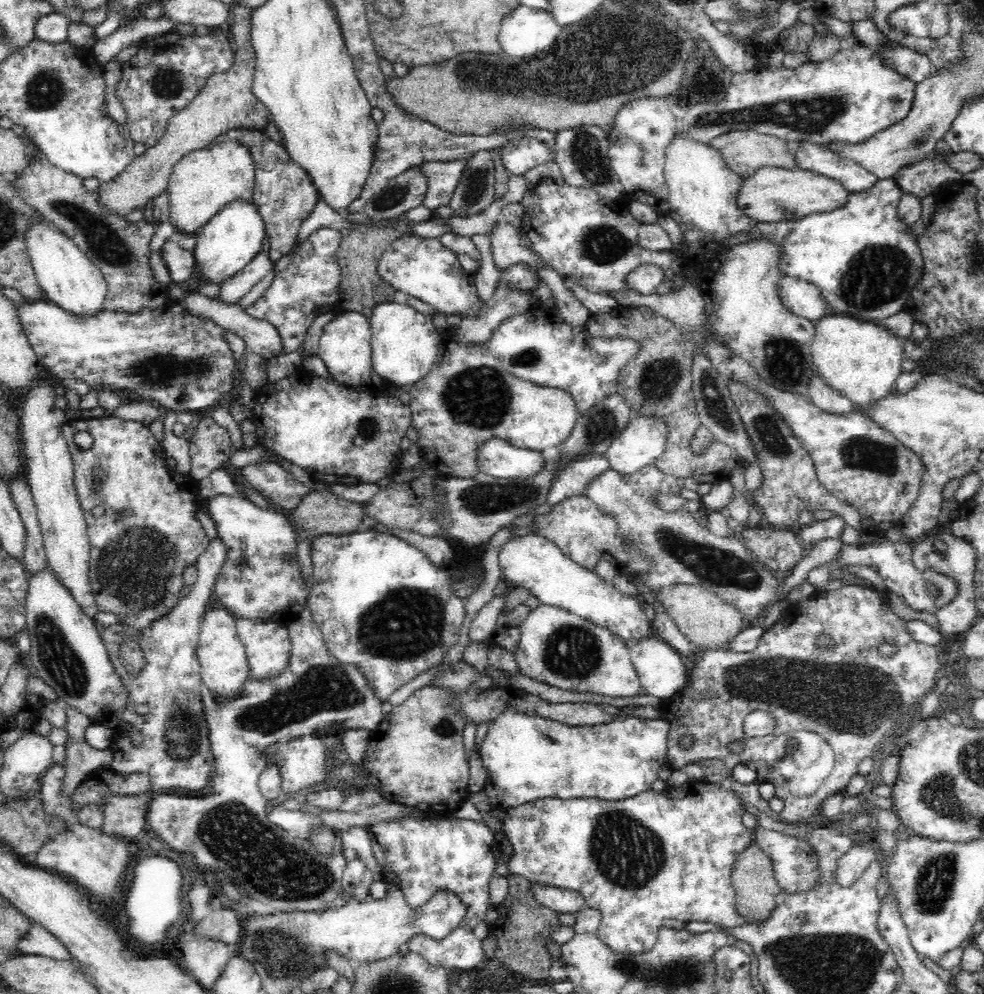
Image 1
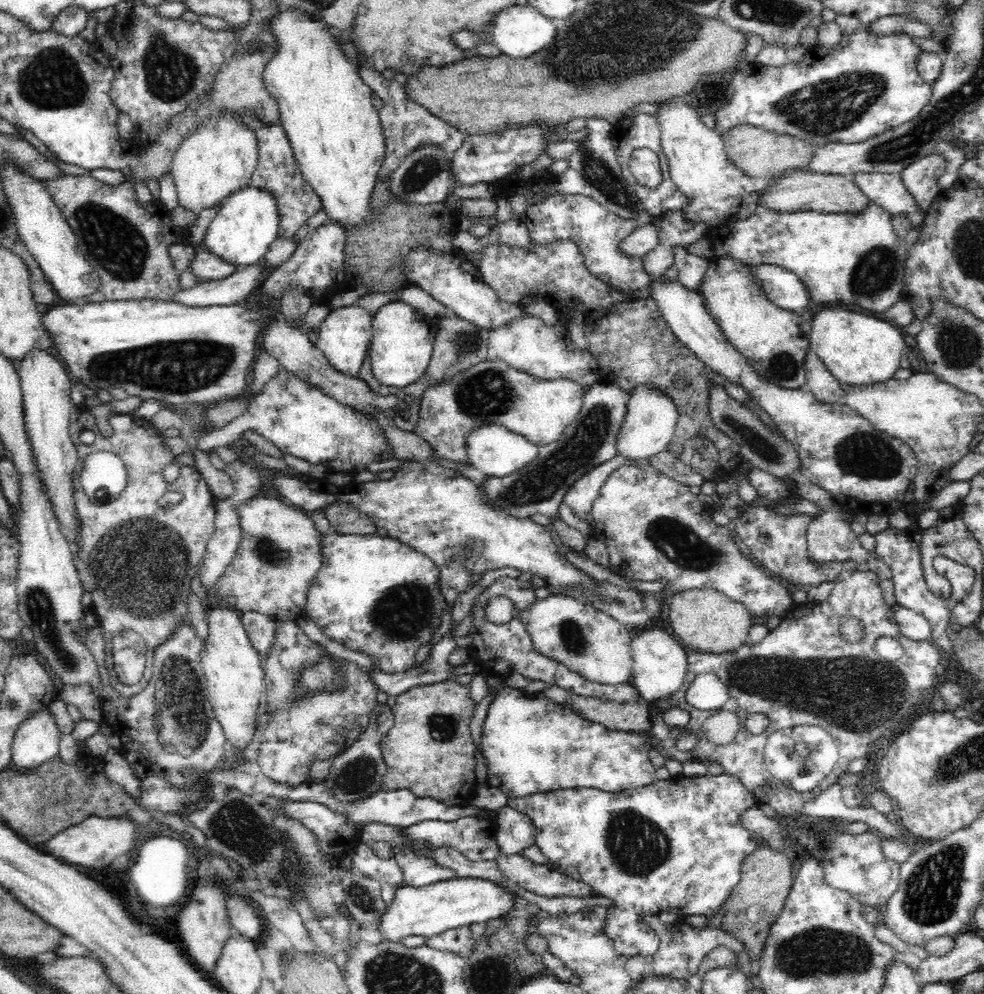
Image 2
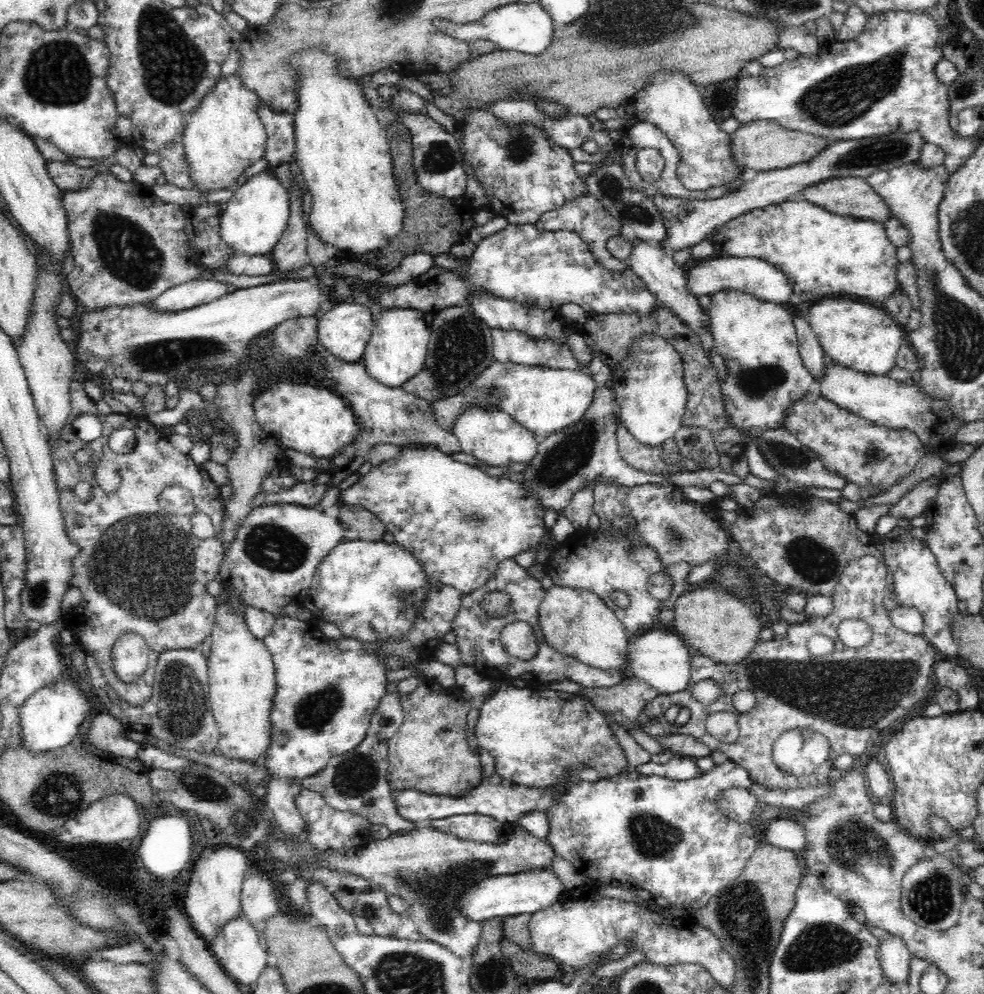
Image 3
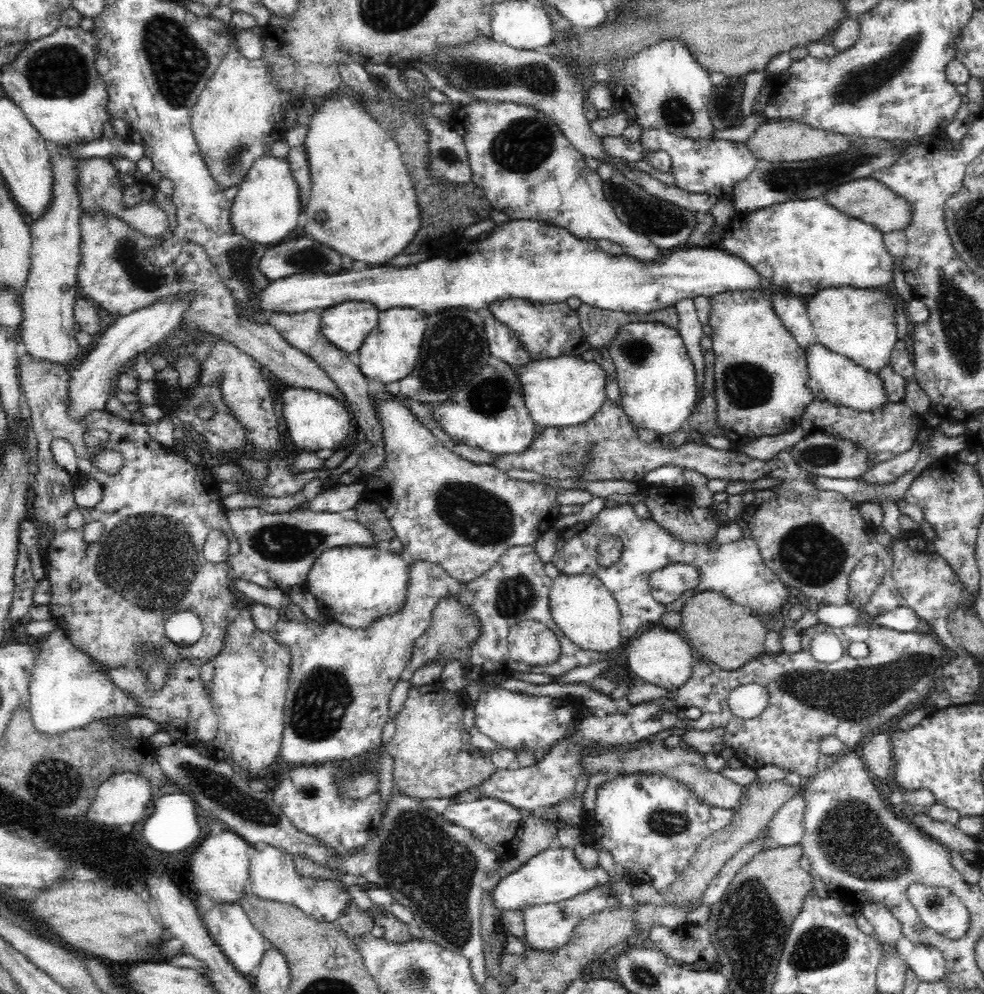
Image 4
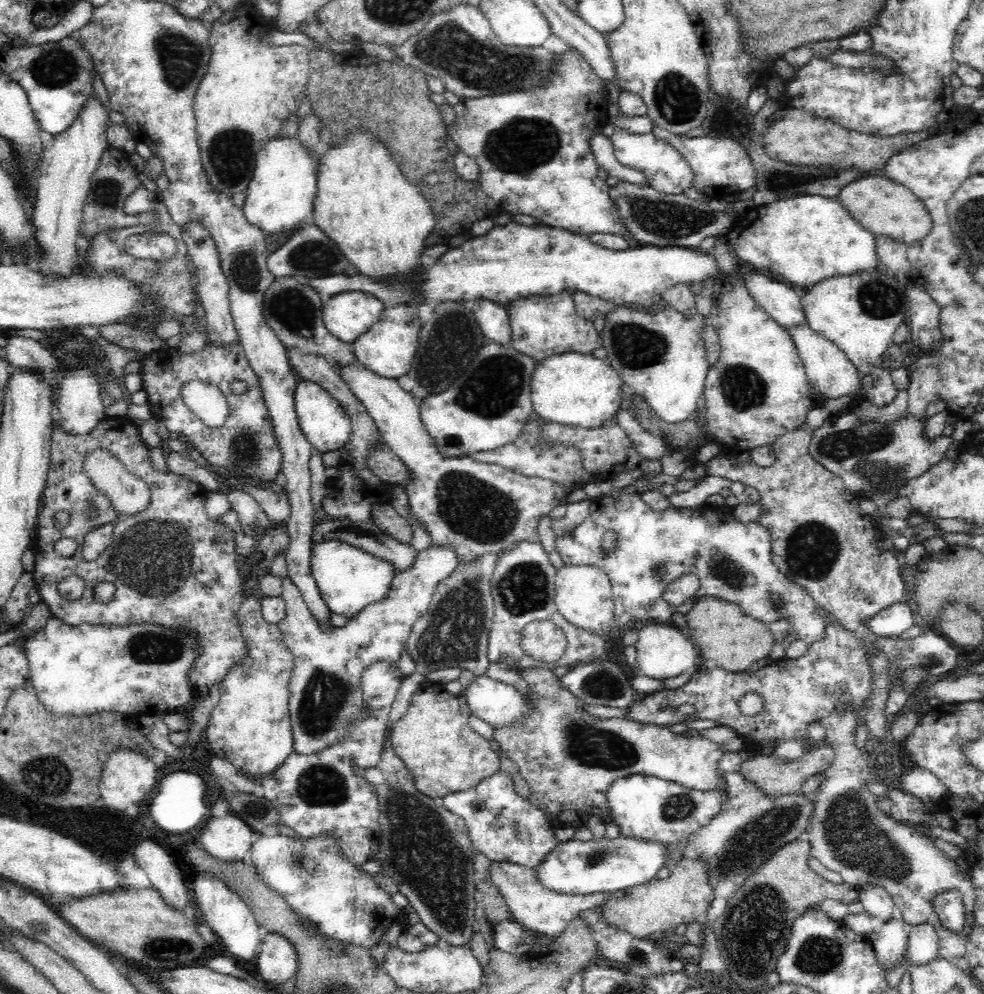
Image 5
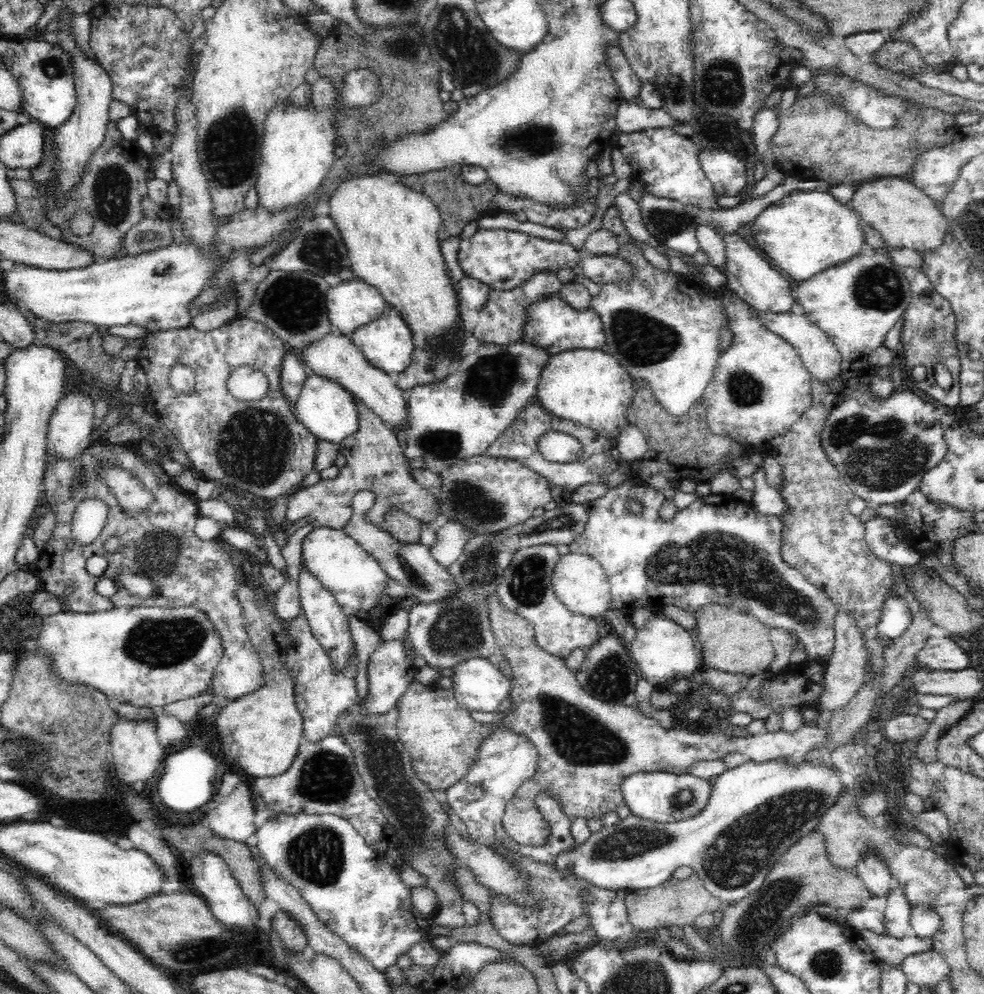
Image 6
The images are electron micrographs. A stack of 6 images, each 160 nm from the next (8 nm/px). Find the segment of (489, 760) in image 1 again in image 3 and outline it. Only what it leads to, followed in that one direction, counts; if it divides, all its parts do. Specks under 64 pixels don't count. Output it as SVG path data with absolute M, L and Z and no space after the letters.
M513 686L501 689L485 701L478 705L480 716L475 726L476 738L478 739L478 749L484 749L494 758L495 773L504 780L525 786L526 788L544 788L558 784L566 776L570 776L578 764L585 764L587 768L592 768L598 778L611 779L620 773L638 771L644 775L658 775L672 780L688 780L696 776L701 776L704 772L698 768L696 762L688 757L673 756L664 764L649 761L636 767L628 765L625 751L620 746L619 741L614 736L608 722L598 710L594 709L592 703L586 699L566 692L544 692L542 690L516 688Z

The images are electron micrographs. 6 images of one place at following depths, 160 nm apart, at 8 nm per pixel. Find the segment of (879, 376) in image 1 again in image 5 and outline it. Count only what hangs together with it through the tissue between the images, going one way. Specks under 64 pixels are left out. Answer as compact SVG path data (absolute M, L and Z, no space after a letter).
M876 268L874 271L823 279L802 292L801 303L810 329L834 342L858 371L866 375L882 363L886 350L894 344L893 335L898 326L905 322L905 290L905 282L900 282L882 268Z

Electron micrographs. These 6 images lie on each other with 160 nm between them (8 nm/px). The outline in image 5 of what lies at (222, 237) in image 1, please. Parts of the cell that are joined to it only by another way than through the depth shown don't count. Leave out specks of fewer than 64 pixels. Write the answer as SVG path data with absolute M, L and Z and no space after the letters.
M275 135L257 152L253 177L246 190L242 213L246 222L258 226L266 235L286 232L313 213L317 188L317 168L322 151L311 152L295 137L282 138Z

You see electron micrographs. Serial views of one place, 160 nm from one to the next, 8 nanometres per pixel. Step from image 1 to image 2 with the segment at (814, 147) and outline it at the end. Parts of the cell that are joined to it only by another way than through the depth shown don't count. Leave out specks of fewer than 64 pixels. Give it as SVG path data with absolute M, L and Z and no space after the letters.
M901 172L896 174L856 173L851 178L857 183L860 191L883 210L892 216L903 214L914 229L923 227L926 213L918 208L918 204L914 203L914 196L906 191Z

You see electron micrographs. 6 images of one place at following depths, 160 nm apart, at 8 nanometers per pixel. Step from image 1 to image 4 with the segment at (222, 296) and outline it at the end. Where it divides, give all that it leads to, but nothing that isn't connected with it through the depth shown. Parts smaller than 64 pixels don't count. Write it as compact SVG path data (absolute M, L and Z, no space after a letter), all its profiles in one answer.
M166 297L130 314L121 316L112 324L97 344L76 369L70 371L70 386L67 395L67 416L72 421L84 421L90 412L104 411L106 401L111 396L112 380L122 365L132 363L140 353L156 349L181 323L183 311L186 310L186 297Z

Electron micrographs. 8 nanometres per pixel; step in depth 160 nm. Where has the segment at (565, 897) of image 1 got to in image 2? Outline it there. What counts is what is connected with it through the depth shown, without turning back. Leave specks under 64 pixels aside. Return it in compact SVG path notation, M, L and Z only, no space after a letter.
M499 854L495 859L499 872L506 880L515 882L528 892L538 896L554 898L554 896L577 896L578 898L592 895L591 888L585 882L570 878L548 865L536 864L520 855Z

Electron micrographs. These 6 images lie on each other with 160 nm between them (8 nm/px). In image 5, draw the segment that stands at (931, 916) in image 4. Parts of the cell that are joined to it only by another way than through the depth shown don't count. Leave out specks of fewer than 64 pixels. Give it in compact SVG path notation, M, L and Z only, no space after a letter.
M957 891L937 894L933 898L933 907L946 930L960 932L966 928L966 911Z

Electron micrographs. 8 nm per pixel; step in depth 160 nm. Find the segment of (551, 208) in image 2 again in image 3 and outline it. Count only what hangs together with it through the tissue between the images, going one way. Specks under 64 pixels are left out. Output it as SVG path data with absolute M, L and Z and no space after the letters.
M592 194L578 197L576 200L562 206L559 210L545 213L536 222L535 226L538 230L550 232L568 230L580 235L582 241L588 244L589 249L593 251L594 259L598 260L598 263L602 264L602 267L605 267L608 271L622 272L630 268L627 261L615 258L606 249L606 244L610 241L610 238L626 232L622 222L619 222L618 218L612 216L609 208L604 207Z

